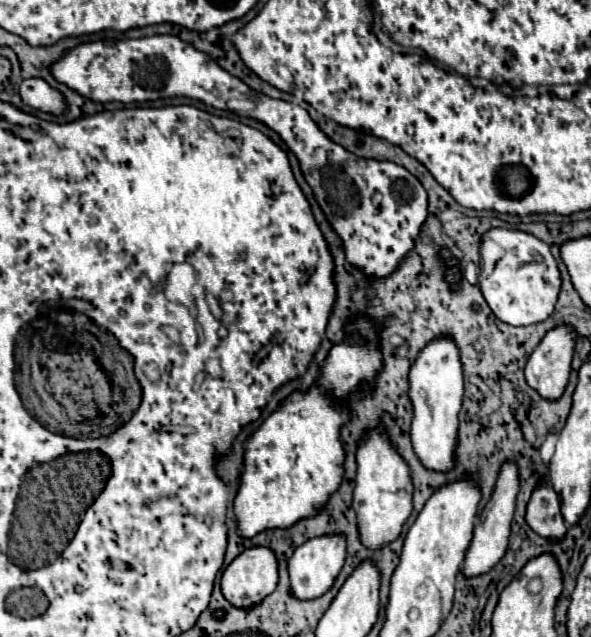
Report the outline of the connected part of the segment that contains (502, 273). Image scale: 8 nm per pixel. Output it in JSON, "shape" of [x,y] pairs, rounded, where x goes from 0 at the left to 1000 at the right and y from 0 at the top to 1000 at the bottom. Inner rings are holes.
{"shape":[[[834,358],[824,364],[824,374],[854,389],[854,402],[838,414],[838,424],[831,430],[817,427],[810,436],[814,458],[834,493],[865,512],[895,512],[926,502],[949,455],[949,430],[929,386],[892,364],[858,358]]]}

